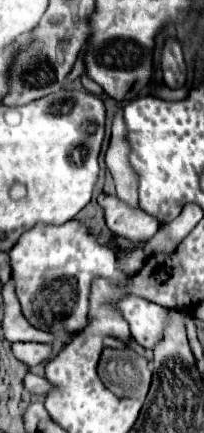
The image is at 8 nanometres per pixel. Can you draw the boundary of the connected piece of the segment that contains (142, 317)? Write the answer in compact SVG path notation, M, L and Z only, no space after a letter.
M125 296L119 302L119 310L129 322L135 342L147 350L153 350L169 324L169 310L135 296Z

